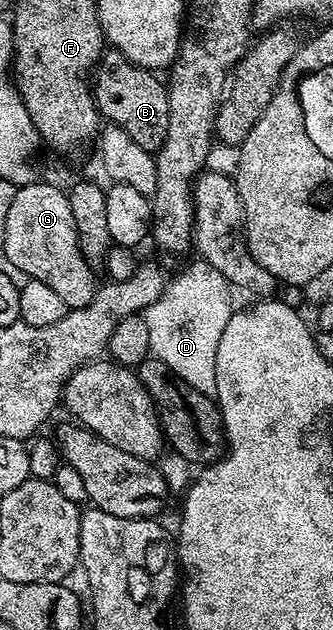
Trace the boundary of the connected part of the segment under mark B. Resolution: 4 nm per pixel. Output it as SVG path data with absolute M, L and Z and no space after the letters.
M113 49L103 54L92 72L94 103L98 107L99 116L106 118L107 115L110 118L107 120L123 127L136 145L147 149L162 146L170 124L168 87L158 78L155 72L147 71L145 67L128 61L128 57Z

